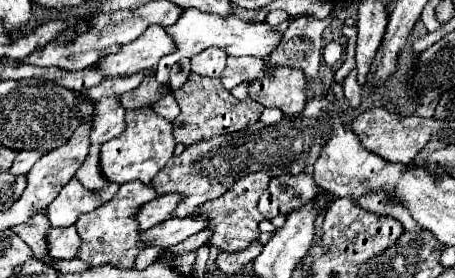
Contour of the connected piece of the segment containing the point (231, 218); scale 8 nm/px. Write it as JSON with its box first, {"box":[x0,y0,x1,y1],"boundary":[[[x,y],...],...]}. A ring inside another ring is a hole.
{"box":[197,172,271,252],"boundary":[[[253,172],[237,180],[237,184],[233,184],[233,188],[225,192],[225,196],[219,196],[219,200],[211,200],[209,204],[203,204],[201,208],[197,208],[197,214],[201,212],[203,216],[209,216],[211,220],[209,224],[209,228],[213,230],[213,236],[209,238],[211,246],[221,248],[223,252],[235,252],[235,250],[247,248],[253,240],[259,238],[257,224],[263,220],[263,216],[257,210],[257,200],[265,192],[269,180],[271,178],[265,172]]]}

